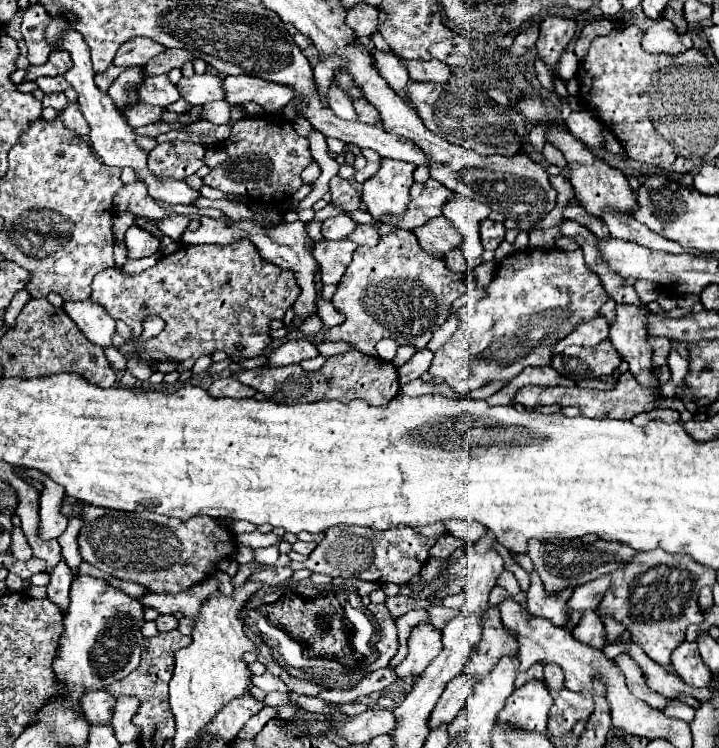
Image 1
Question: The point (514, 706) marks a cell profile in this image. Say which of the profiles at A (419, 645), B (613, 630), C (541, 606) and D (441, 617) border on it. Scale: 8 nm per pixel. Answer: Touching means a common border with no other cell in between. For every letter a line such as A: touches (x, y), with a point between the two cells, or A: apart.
A: apart
B: apart
C: apart
D: apart

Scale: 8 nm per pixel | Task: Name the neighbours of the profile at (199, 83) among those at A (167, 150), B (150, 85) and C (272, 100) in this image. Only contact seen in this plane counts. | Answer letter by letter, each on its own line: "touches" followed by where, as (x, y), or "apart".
A: apart
B: touches (179, 91)
C: touches (223, 90)

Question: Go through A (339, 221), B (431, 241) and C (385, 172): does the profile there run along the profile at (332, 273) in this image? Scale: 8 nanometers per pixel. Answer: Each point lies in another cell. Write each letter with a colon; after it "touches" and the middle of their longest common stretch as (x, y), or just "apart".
A: touches (337, 240)
B: apart
C: apart

